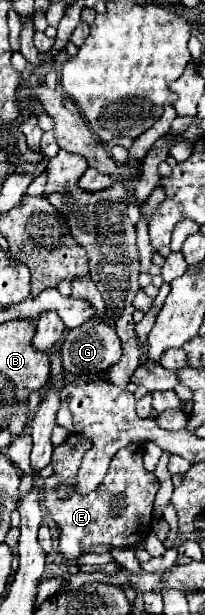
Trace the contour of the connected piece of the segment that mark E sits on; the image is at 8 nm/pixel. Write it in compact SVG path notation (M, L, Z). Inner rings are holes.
M66 440L64 444L54 448L52 466L54 474L44 478L44 492L46 493L46 508L50 516L54 518L58 530L60 530L60 552L74 560L82 554L84 548L92 544L108 544L116 548L132 548L146 540L150 528L152 528L152 504L154 496L160 488L160 480L148 472L142 464L144 448L142 444L130 444L116 452L116 456L110 462L108 474L104 482L86 496L70 496L66 500L60 500L54 492L58 484L76 484L76 474L80 460L84 452L90 448L88 440L82 440L78 444L72 444Z

